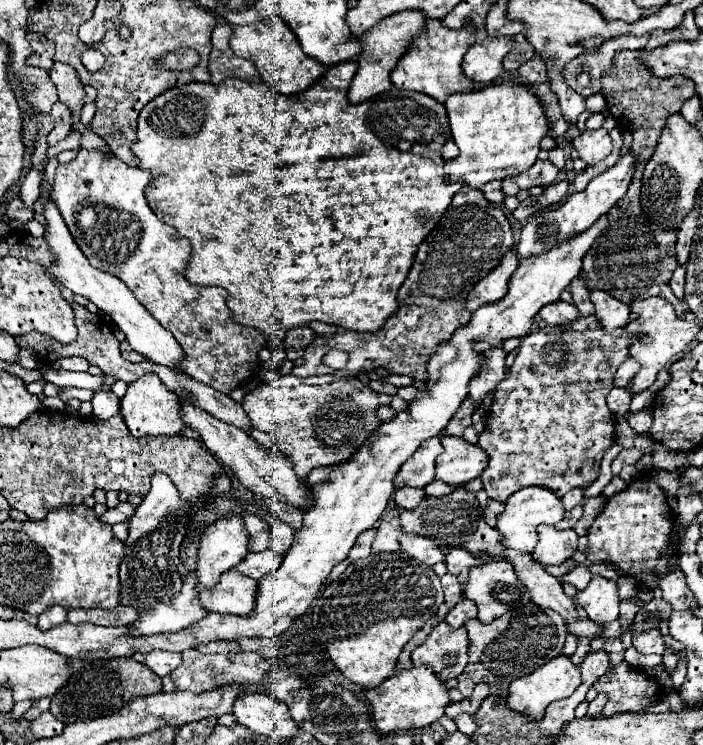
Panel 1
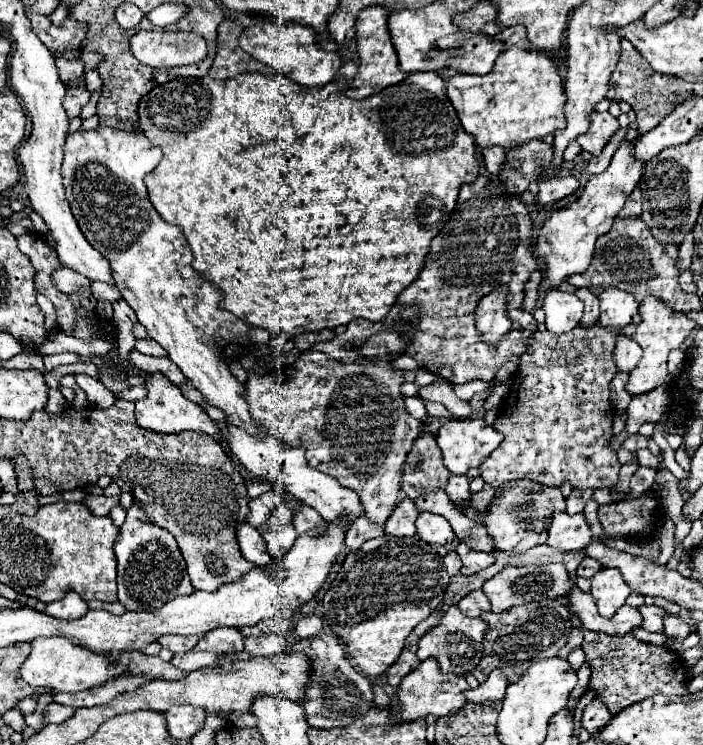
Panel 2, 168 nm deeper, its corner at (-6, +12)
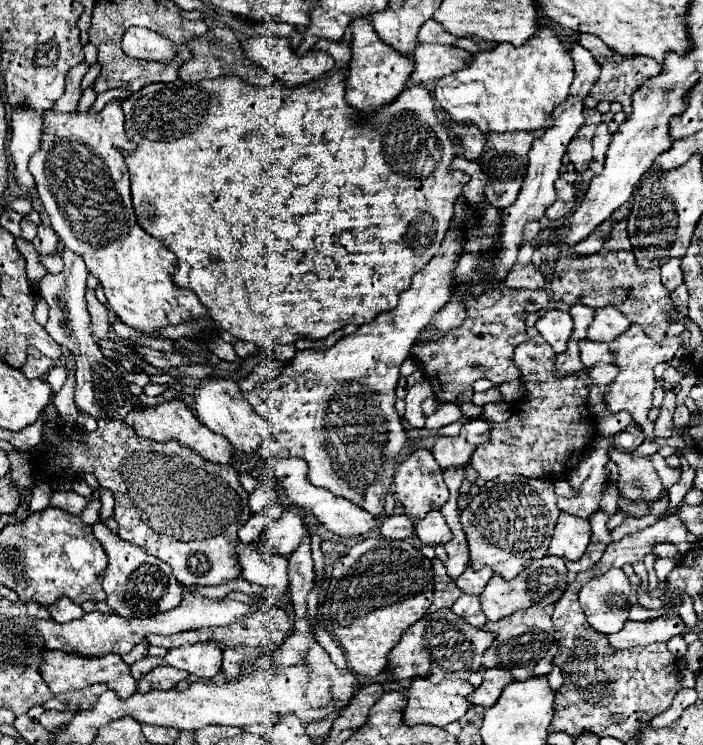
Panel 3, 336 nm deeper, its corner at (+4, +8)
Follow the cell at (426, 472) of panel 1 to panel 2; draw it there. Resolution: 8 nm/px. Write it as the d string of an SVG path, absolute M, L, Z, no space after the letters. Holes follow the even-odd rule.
M424 432L414 440L412 450L406 456L402 472L402 490L408 498L416 500L420 490L444 488L450 472L442 464L442 452L436 444L436 434Z

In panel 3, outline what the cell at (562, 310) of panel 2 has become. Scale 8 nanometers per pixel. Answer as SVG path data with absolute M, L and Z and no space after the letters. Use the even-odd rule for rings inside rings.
M546 310L544 316L536 324L542 338L552 346L556 354L566 352L570 334L572 334L572 318L560 310Z

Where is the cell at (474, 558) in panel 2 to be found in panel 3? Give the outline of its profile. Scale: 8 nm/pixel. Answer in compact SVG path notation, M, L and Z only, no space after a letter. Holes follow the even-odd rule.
M466 568L466 572L460 576L460 578L456 578L456 586L462 590L462 592L466 592L466 594L476 594L476 596L480 596L482 594L482 590L484 590L484 586L488 584L488 580L494 576L494 572L490 570L490 568L482 568L482 570L478 570L478 572L472 572L472 568Z

